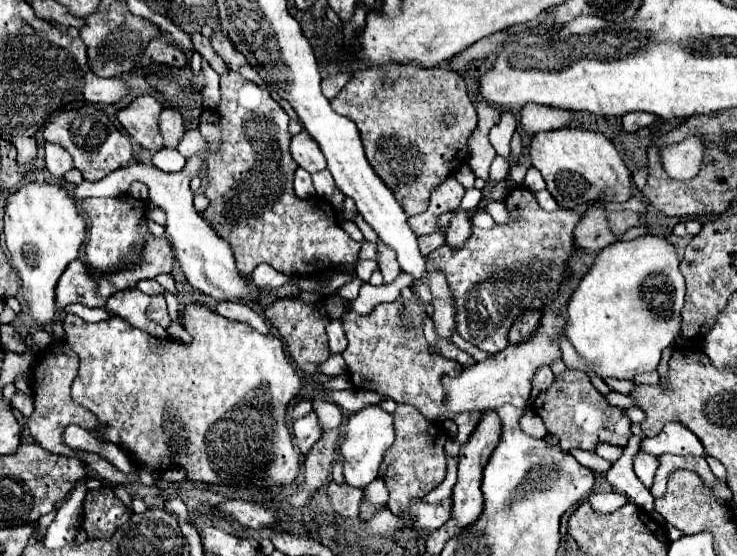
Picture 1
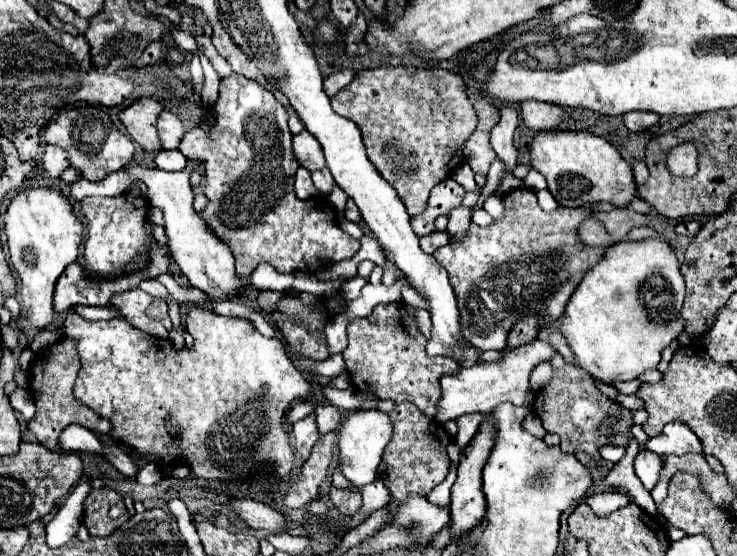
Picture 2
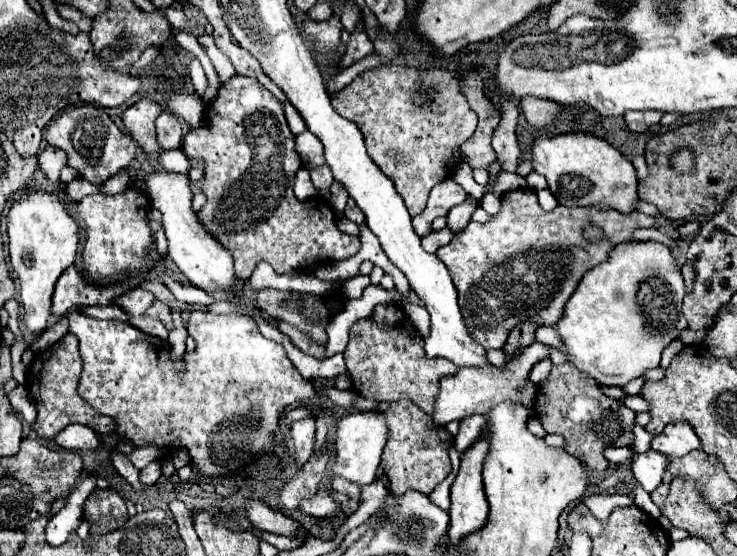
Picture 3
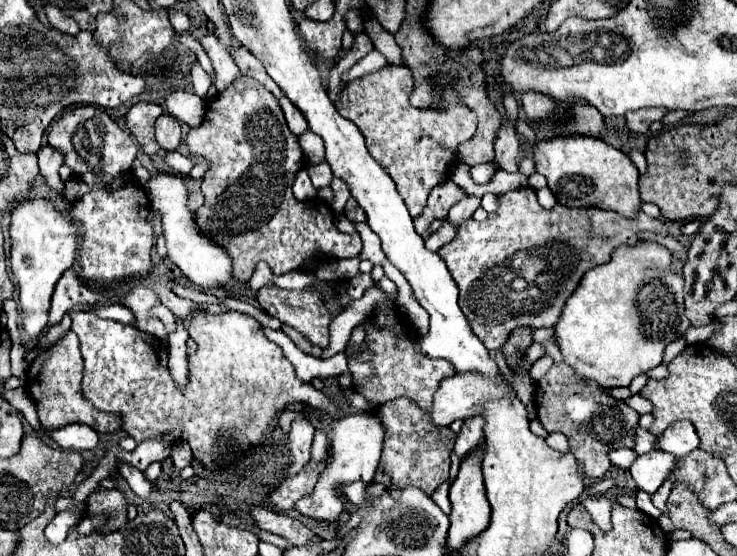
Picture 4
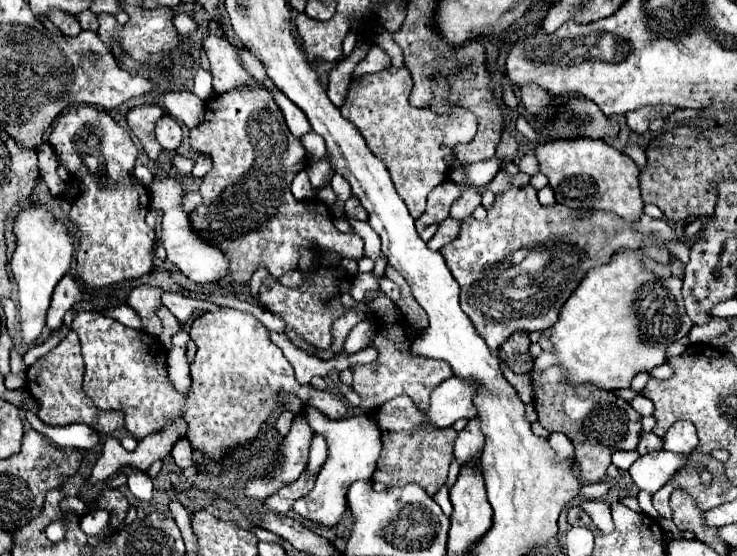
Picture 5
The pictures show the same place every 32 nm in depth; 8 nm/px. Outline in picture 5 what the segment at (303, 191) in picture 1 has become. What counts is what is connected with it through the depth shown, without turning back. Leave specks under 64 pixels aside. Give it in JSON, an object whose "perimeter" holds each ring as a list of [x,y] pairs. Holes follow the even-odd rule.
{"perimeter":[[[304,170],[296,174],[296,178],[292,182],[292,194],[296,196],[296,200],[308,200],[314,196],[314,188],[312,188],[308,174]]]}

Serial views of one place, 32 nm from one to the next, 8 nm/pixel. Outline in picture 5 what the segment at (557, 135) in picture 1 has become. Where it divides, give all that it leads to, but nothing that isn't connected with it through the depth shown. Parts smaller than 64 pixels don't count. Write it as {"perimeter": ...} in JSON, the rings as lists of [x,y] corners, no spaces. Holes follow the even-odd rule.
{"perimeter":[[[550,140],[534,150],[540,172],[548,178],[556,202],[576,210],[608,210],[624,220],[638,220],[644,208],[638,186],[638,166],[620,150],[608,146],[604,140]]]}

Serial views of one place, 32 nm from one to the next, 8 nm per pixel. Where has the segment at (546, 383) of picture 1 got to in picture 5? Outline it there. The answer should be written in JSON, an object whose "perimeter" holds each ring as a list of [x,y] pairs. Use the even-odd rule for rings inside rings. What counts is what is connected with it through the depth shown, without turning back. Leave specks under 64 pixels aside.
{"perimeter":[[[648,246],[638,250],[618,250],[612,260],[604,266],[596,266],[586,272],[586,278],[580,282],[576,292],[566,300],[560,320],[550,328],[550,342],[556,352],[542,352],[534,360],[534,372],[542,372],[552,364],[562,364],[568,368],[568,380],[572,384],[596,384],[604,390],[630,388],[630,380],[640,372],[650,372],[658,364],[666,362],[666,348],[684,338],[692,328],[692,320],[684,310],[682,300],[682,278],[670,276],[668,280],[658,278],[652,270],[644,268],[644,260],[650,258],[658,264],[670,264],[670,254],[662,248]]]}

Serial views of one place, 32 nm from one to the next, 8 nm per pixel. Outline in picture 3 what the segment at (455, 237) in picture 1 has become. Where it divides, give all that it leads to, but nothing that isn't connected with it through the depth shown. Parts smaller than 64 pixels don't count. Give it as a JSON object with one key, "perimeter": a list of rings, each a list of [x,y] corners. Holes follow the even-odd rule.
{"perimeter":[[[462,202],[460,206],[453,207],[447,215],[448,228],[454,234],[462,232],[468,226],[470,216],[472,216],[474,210],[476,210],[476,202],[472,202],[472,204],[470,202]]]}

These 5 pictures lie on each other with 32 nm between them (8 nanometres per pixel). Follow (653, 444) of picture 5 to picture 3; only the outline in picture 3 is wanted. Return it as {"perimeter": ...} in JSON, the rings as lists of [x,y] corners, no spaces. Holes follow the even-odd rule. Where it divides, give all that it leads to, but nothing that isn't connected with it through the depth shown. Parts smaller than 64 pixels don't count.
{"perimeter":[[[634,426],[634,446],[636,446],[636,452],[646,452],[650,450],[650,440],[652,436],[648,436],[648,432],[642,428],[642,426]]]}

